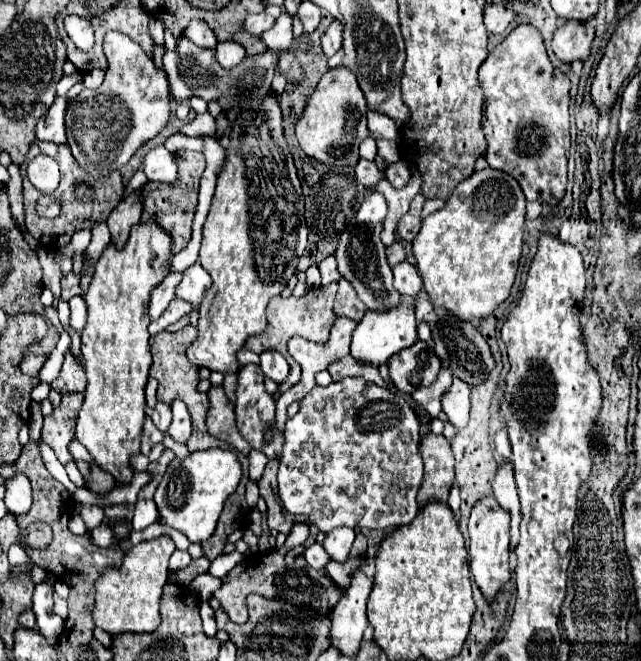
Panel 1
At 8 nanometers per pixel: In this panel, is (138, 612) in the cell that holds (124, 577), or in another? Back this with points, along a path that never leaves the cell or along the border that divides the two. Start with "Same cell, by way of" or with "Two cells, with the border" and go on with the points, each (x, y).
Same cell, by way of (136, 596)

